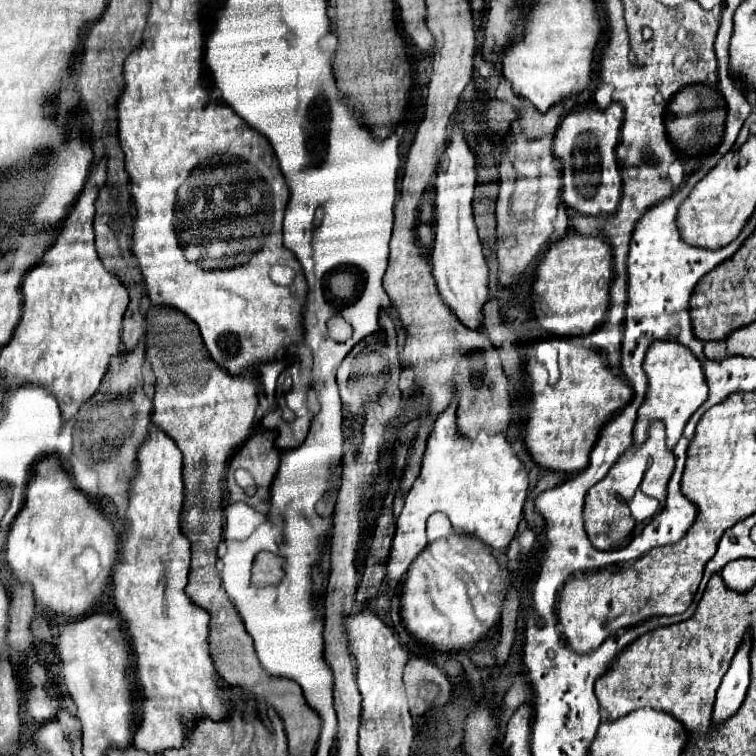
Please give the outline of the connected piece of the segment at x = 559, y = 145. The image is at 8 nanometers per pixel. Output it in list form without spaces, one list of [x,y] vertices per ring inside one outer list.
[[[616,102],[606,110],[584,108],[570,112],[556,130],[554,154],[562,170],[562,200],[584,216],[610,216],[618,210],[622,176],[616,160],[616,146],[620,142],[622,114],[624,110]]]

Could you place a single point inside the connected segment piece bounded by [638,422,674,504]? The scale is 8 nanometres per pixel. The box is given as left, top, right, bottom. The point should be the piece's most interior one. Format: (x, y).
(654, 483)

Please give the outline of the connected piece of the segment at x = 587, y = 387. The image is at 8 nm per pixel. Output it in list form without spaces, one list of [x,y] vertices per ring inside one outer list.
[[[592,352],[586,358],[560,358],[560,382],[548,386],[546,370],[542,364],[528,360],[528,390],[530,390],[530,404],[526,408],[526,424],[524,424],[524,442],[528,452],[536,464],[556,472],[580,472],[588,466],[590,450],[594,448],[600,430],[606,422],[612,420],[616,412],[620,412],[632,398],[634,390],[622,392],[622,378],[614,376],[606,366],[604,358],[598,352]]]

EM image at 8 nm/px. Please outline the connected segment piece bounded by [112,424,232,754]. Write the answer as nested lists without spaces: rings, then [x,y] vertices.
[[[150,426],[148,430],[148,436],[146,440],[142,442],[140,450],[138,450],[138,470],[136,470],[136,476],[132,478],[130,482],[130,506],[126,510],[126,522],[130,524],[128,530],[126,530],[126,536],[122,540],[122,546],[120,546],[120,554],[118,554],[118,562],[114,566],[114,572],[112,572],[112,580],[114,580],[114,604],[122,616],[122,620],[126,620],[126,628],[132,636],[132,648],[134,648],[134,656],[136,656],[136,676],[140,680],[140,686],[142,686],[142,708],[140,708],[140,724],[132,736],[132,744],[138,748],[138,750],[144,750],[148,754],[162,754],[164,750],[168,748],[178,748],[182,746],[184,738],[186,738],[186,730],[192,730],[192,724],[196,718],[202,718],[202,716],[208,716],[208,718],[214,718],[214,720],[220,720],[220,718],[226,718],[226,714],[230,712],[232,708],[232,702],[226,698],[226,692],[222,688],[218,688],[218,680],[220,676],[216,674],[214,670],[214,664],[212,664],[212,658],[210,658],[210,652],[208,652],[208,614],[206,610],[202,610],[200,606],[196,606],[188,594],[184,592],[186,588],[186,582],[188,582],[188,572],[190,572],[190,542],[188,538],[182,534],[182,528],[180,528],[180,510],[182,510],[182,504],[184,504],[184,482],[182,482],[182,454],[178,450],[178,446],[174,444],[174,440],[158,426]]]

